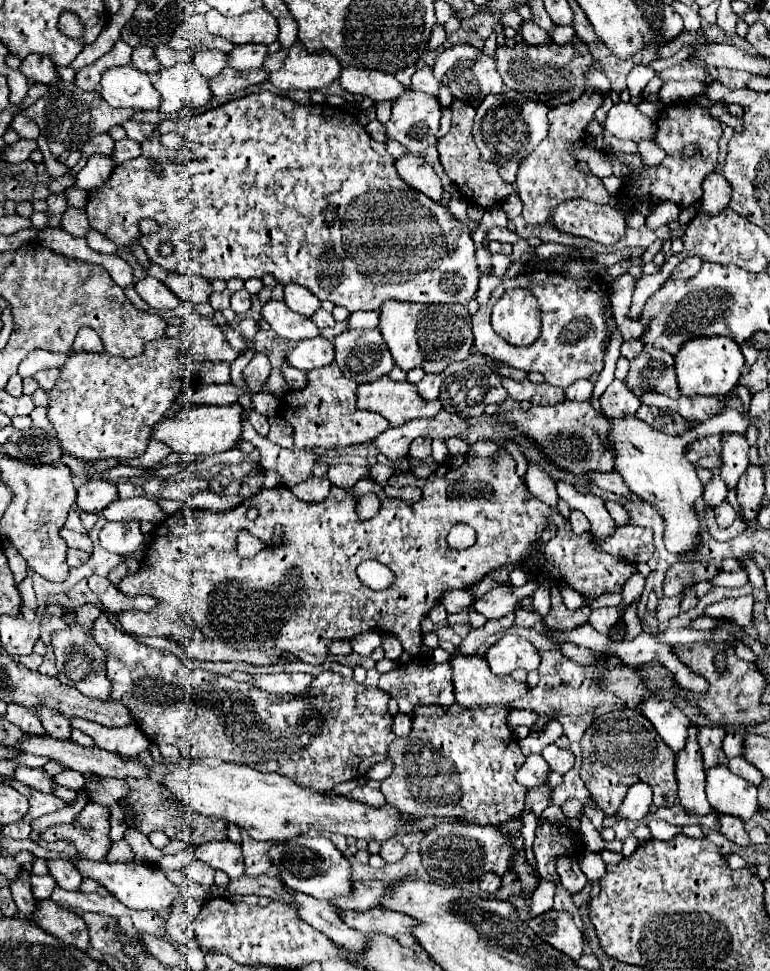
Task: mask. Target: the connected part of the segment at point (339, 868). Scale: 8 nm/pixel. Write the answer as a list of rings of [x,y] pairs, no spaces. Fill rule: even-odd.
[[[322,834],[318,836],[296,836],[286,842],[276,842],[270,850],[270,858],[278,868],[280,878],[294,890],[310,894],[318,900],[332,900],[350,896],[352,892],[352,864],[350,860]]]

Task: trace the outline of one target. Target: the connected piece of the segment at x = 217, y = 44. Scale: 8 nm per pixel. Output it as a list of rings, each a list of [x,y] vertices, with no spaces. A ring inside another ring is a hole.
[[[194,5],[194,14],[190,18],[186,18],[178,30],[174,32],[172,40],[168,42],[170,48],[174,50],[186,50],[186,44],[194,44],[194,52],[200,52],[200,50],[210,50],[210,48],[216,48],[216,50],[224,50],[224,52],[230,52],[230,48],[234,48],[234,44],[230,44],[228,40],[222,40],[222,38],[216,38],[208,32],[206,28],[206,21],[204,15],[197,14]]]

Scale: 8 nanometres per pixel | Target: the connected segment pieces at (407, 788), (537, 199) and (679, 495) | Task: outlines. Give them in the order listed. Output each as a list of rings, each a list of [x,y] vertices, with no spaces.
[[[455,702],[449,708],[439,705],[424,705],[424,716],[414,714],[412,730],[408,736],[396,738],[388,748],[388,758],[394,762],[394,770],[382,780],[382,794],[402,814],[410,816],[456,816],[474,824],[500,826],[524,808],[526,788],[516,782],[516,772],[526,760],[518,746],[514,730],[508,726],[506,706],[486,705],[464,708]]]
[[[586,92],[582,98],[578,98],[576,102],[570,104],[558,104],[552,106],[548,112],[548,120],[550,120],[550,134],[520,162],[518,168],[518,178],[516,178],[516,186],[518,186],[518,196],[524,202],[524,210],[522,210],[522,218],[532,224],[532,226],[544,226],[550,224],[550,216],[554,214],[554,208],[566,200],[574,200],[574,198],[586,198],[594,204],[608,204],[610,202],[610,194],[606,192],[606,188],[602,186],[598,176],[592,174],[582,174],[578,172],[576,166],[576,158],[572,156],[568,142],[576,142],[578,146],[582,146],[582,136],[584,136],[584,128],[590,120],[594,120],[594,112],[596,108],[602,104],[602,98],[596,92]]]
[[[727,408],[723,413],[712,417],[703,424],[689,429],[680,436],[670,436],[650,428],[646,422],[636,416],[626,416],[622,420],[610,420],[610,436],[608,446],[614,452],[614,468],[628,484],[630,492],[638,494],[642,500],[650,502],[666,520],[664,544],[670,552],[688,552],[696,546],[696,536],[700,530],[698,518],[694,514],[694,502],[702,496],[704,484],[696,476],[694,464],[690,464],[684,456],[684,446],[696,439],[722,432],[745,433],[749,426],[749,418],[743,417],[737,410]]]

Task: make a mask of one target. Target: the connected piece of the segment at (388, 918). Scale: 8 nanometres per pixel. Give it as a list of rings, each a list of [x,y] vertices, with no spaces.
[[[374,908],[374,910],[346,910],[342,912],[342,918],[348,926],[370,934],[380,932],[386,936],[398,936],[414,930],[416,920],[412,916],[406,916],[402,912],[394,912],[388,908]]]

